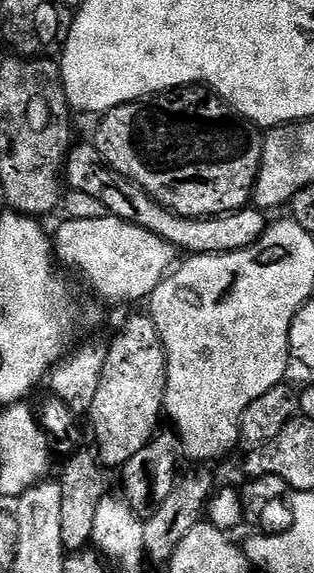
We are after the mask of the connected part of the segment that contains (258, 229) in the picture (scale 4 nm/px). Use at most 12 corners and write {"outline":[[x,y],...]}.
{"outline":[[85,150],[69,157],[69,185],[110,216],[200,257],[248,249],[268,214],[182,217]]}

